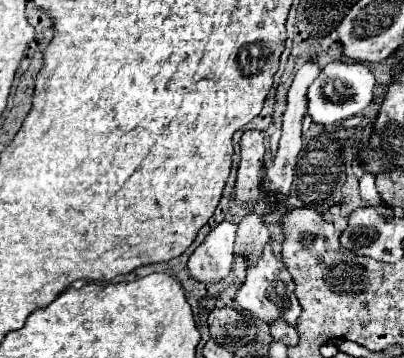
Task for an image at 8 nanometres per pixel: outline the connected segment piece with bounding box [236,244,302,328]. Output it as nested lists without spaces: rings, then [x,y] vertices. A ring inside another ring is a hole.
[[[270,244],[264,248],[258,264],[256,266],[252,266],[252,264],[248,266],[248,276],[246,276],[244,286],[236,294],[236,302],[244,310],[248,310],[256,320],[260,320],[264,324],[274,322],[274,318],[286,318],[286,322],[290,322],[290,326],[296,328],[298,318],[302,314],[302,308],[300,308],[298,298],[294,294],[294,280],[292,280],[292,276],[288,272],[286,264],[280,262],[274,256]]]

